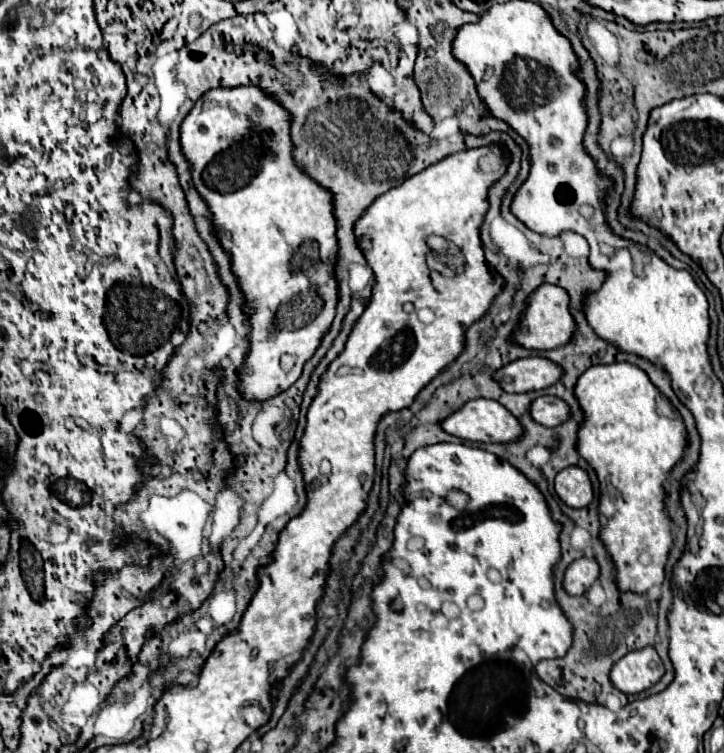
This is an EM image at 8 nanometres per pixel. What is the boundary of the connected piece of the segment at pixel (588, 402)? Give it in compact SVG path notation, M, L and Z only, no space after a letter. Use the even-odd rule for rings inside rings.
M628 362L588 368L576 382L576 398L584 414L584 424L580 424L576 450L594 468L600 482L598 512L608 518L606 524L600 528L600 540L616 568L616 588L620 588L620 592L644 594L652 586L662 584L664 566L672 548L670 520L664 512L666 494L662 490L662 482L672 466L682 458L686 446L684 422L680 414L668 404L668 400L660 394L660 390L648 380L646 372Z

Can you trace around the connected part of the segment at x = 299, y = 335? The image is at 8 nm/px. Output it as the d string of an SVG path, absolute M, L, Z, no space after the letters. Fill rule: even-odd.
M240 86L240 88L216 88L206 92L196 104L194 108L188 112L188 116L184 118L184 122L180 124L180 148L184 158L190 164L192 170L192 186L196 188L196 192L200 192L200 196L204 198L204 202L208 204L208 210L212 212L212 226L218 234L220 246L230 254L230 266L232 266L232 274L238 280L238 288L244 296L244 304L242 304L242 312L248 316L248 324L250 324L250 346L248 352L244 356L244 366L238 370L238 392L244 396L244 400L256 400L256 402L264 402L270 400L272 396L284 392L286 388L290 388L302 374L302 366L304 362L316 352L316 348L320 346L322 336L326 334L326 330L332 324L332 318L336 314L336 292L332 294L330 302L320 300L318 294L318 286L310 282L310 276L316 274L316 262L320 262L320 268L332 268L330 264L334 262L334 254L338 250L338 242L336 242L336 220L334 220L334 206L332 206L332 194L328 190L324 190L322 186L318 186L314 180L310 180L292 160L292 144L290 144L290 114L268 94L264 94L258 86ZM304 246L312 246L312 256L304 258L300 256L300 248ZM282 354L286 354L286 368L282 368Z

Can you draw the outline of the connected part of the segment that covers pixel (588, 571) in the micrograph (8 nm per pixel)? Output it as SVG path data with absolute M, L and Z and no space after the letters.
M582 556L582 558L574 560L566 568L562 588L570 596L582 596L584 592L588 592L588 588L596 580L598 580L598 564L596 564L596 560L594 558L588 558L588 556Z

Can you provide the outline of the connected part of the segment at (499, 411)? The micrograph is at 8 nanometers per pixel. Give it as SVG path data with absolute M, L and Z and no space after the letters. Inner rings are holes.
M488 398L468 400L460 410L444 418L440 426L444 432L458 436L462 440L470 440L470 442L512 442L522 434L520 422L502 404L498 404L496 400L488 400Z

